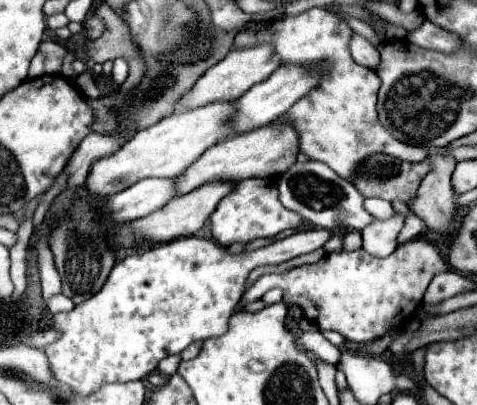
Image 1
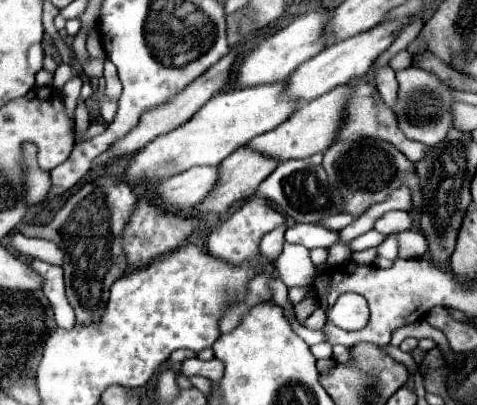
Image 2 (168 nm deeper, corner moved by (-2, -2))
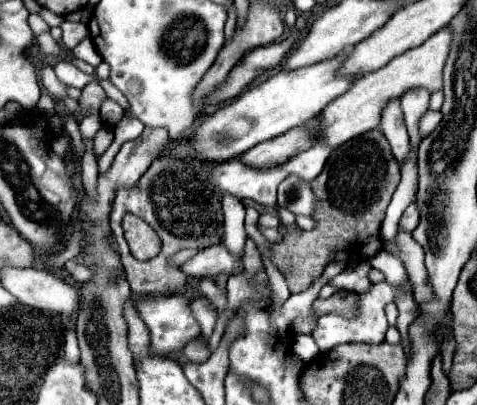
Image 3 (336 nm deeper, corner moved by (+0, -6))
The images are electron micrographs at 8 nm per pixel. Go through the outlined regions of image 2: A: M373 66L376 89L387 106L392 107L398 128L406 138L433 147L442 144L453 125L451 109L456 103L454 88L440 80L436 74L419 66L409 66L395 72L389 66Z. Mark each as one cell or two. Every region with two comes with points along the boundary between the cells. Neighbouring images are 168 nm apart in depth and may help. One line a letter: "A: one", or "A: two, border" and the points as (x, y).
A: two, border (396, 72), (397, 90), (392, 106)

